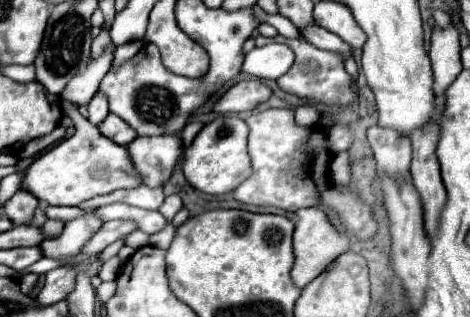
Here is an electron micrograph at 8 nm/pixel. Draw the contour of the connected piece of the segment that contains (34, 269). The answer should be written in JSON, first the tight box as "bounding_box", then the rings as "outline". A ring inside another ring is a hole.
{"bounding_box":[19,257,65,277],"outline":[[[43,257],[43,259],[39,259],[37,263],[33,263],[31,267],[27,267],[25,271],[21,271],[19,273],[19,277],[21,275],[25,275],[25,273],[37,273],[37,275],[45,275],[47,271],[51,271],[51,269],[55,269],[55,267],[63,267],[65,263],[59,263],[57,259],[47,259],[47,257]]]}

